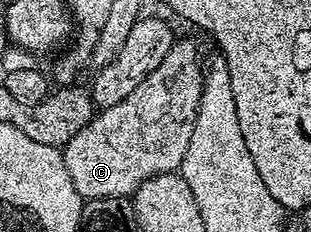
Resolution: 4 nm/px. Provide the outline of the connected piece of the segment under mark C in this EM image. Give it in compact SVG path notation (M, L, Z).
M175 41L174 46L160 60L156 72L152 72L136 88L120 100L120 104L105 107L95 113L90 123L68 140L62 150L62 159L68 168L68 176L72 176L72 184L76 184L76 192L84 200L91 198L126 198L140 188L142 182L154 178L158 174L169 174L181 167L184 156L188 152L188 144L192 140L192 128L196 124L200 96L204 81L204 69L198 59L198 50L190 42Z

